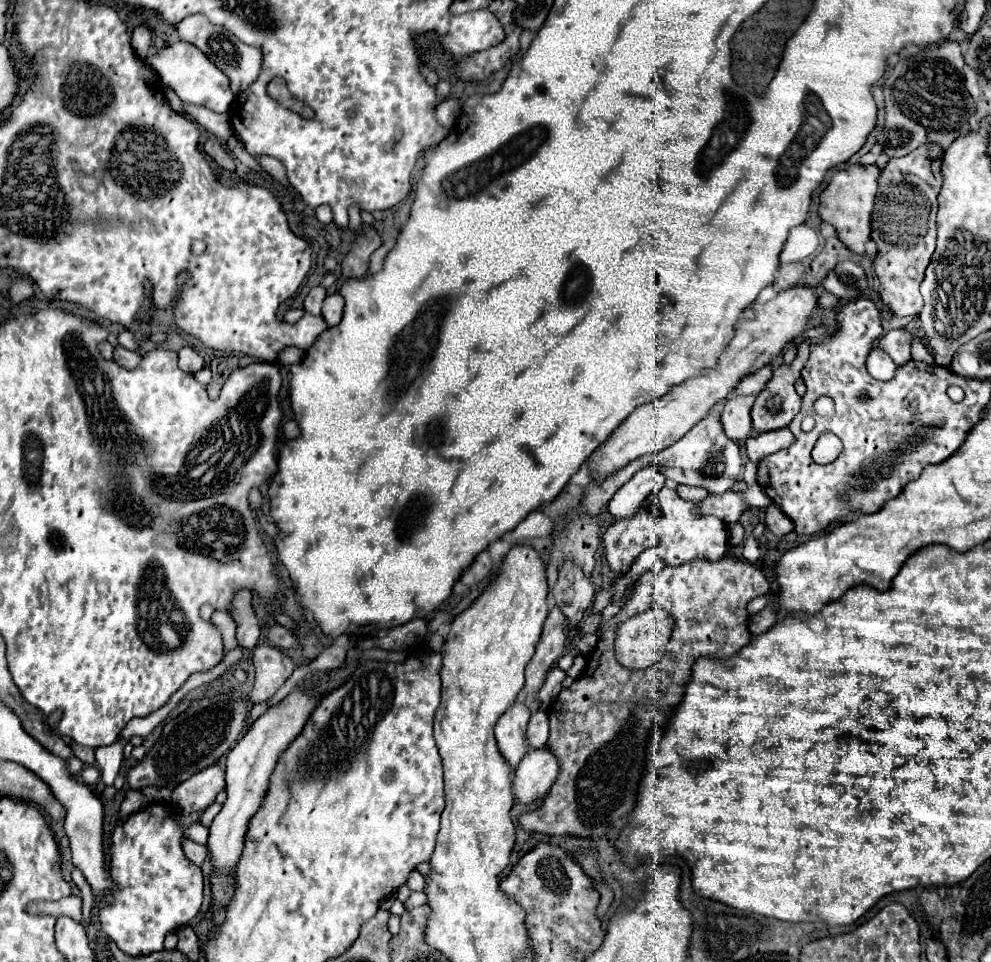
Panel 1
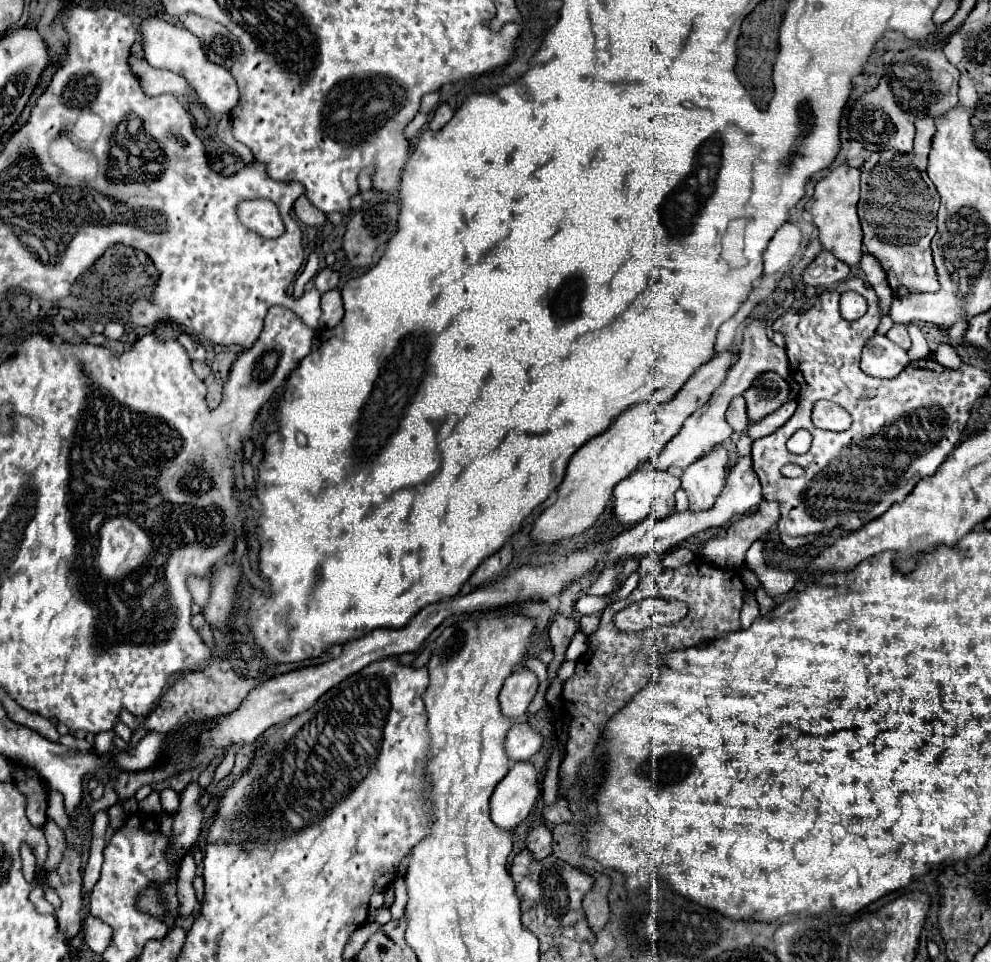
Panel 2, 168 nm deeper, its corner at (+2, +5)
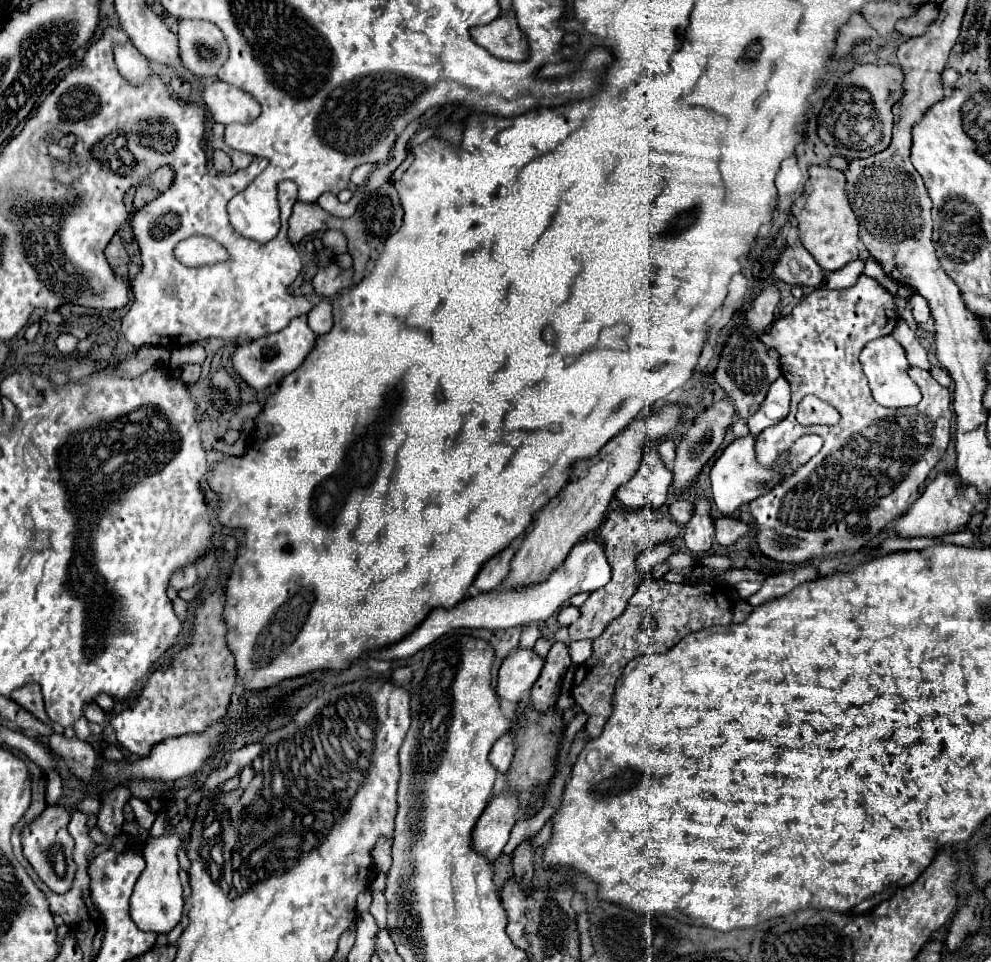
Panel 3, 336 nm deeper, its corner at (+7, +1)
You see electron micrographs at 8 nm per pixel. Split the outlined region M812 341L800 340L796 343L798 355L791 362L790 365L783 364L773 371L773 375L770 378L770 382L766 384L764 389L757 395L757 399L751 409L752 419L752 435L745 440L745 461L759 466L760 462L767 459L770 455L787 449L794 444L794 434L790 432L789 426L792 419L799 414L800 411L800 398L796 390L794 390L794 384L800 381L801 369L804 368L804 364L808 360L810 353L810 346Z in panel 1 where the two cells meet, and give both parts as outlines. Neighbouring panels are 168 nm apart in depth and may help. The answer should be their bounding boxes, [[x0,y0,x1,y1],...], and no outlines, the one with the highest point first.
[[751,340,812,435],[745,427,794,466]]

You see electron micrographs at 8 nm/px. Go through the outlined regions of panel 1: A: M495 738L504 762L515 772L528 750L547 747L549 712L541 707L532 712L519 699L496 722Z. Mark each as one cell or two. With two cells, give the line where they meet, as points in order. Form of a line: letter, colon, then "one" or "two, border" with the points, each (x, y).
A: two, border (532, 712), (526, 726), (526, 737), (531, 748)

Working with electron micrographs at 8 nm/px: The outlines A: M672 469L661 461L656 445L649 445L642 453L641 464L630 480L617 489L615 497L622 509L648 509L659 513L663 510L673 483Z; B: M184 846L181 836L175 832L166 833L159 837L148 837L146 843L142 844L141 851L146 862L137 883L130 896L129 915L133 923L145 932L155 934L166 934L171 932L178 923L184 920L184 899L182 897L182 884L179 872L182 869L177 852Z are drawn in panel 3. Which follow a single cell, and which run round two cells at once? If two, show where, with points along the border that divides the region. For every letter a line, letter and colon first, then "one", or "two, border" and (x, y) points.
A: one
B: one

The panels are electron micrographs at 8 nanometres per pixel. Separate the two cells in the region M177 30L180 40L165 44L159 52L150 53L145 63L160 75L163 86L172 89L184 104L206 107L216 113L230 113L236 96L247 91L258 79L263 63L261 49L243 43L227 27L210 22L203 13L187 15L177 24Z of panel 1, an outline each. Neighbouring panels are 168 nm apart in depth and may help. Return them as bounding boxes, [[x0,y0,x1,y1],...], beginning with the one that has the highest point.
[[177,13,263,96],[145,40,236,113]]

